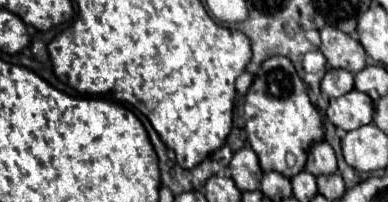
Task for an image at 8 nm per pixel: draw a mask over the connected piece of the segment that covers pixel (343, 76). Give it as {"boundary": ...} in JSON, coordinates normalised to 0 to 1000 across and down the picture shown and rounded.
{"boundary":[[[851,337],[851,347],[840,356],[840,376],[830,386],[830,455],[835,455],[845,485],[887,475],[887,465],[897,465],[907,436],[912,436],[912,376],[907,376],[897,347]]]}

